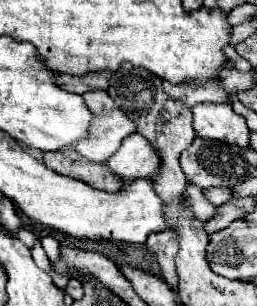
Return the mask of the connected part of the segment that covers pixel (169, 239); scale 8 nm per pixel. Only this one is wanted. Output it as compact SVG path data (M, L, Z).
M160 231L160 233L150 233L146 239L146 247L148 251L156 257L160 269L162 269L162 277L164 281L176 289L178 285L178 276L176 273L175 257L178 253L178 245L176 245L176 235L172 231Z

